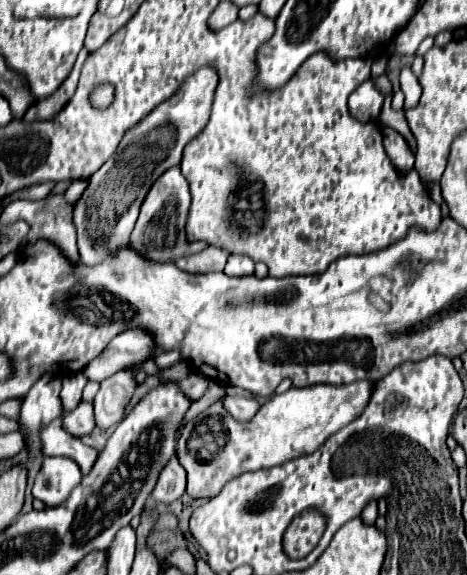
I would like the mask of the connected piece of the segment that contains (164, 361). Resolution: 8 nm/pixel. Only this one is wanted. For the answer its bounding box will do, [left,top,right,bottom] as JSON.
[156,351,182,367]

